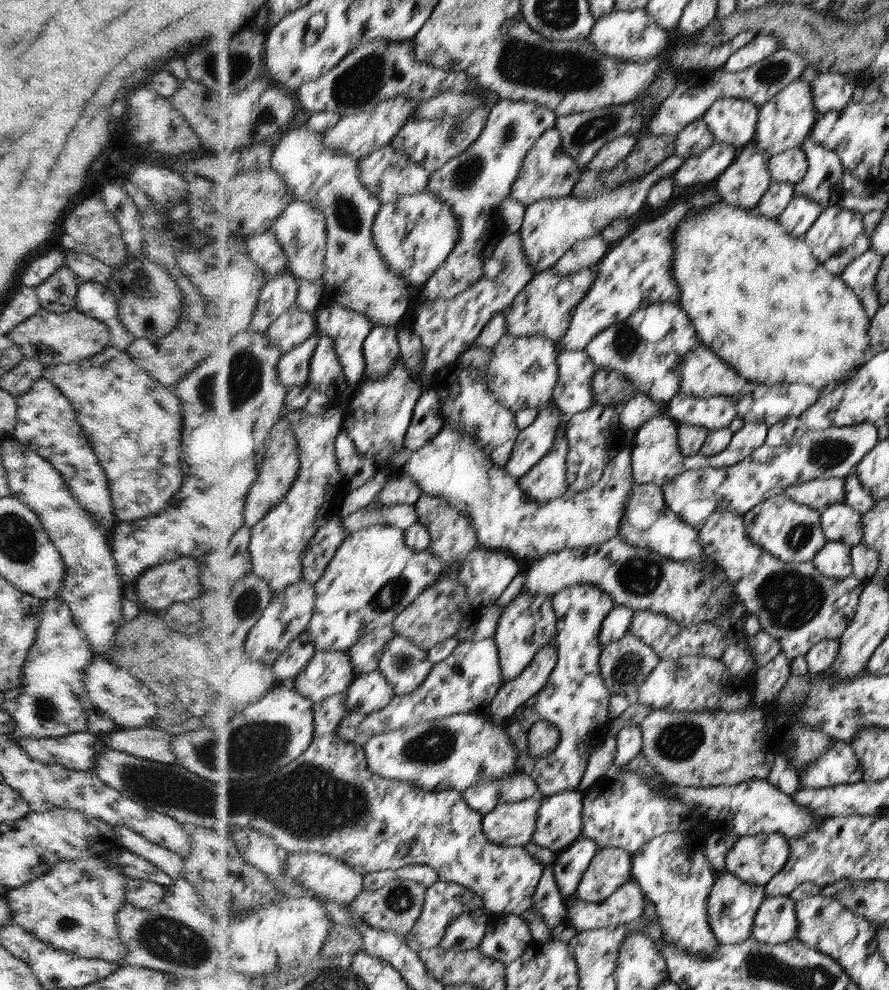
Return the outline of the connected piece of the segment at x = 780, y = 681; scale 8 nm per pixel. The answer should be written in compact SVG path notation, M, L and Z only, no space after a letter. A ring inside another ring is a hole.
M779 653L768 664L761 666L755 675L754 702L758 707L763 707L778 700L778 694L787 683L790 676L790 661Z

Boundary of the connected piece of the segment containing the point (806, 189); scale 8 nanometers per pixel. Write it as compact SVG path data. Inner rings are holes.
M809 138L800 146L806 154L808 170L804 180L793 185L795 196L806 196L823 209L838 205L844 195L844 168L836 152L818 146Z

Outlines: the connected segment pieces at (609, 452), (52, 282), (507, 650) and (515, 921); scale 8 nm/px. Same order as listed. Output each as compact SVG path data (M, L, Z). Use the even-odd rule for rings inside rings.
M595 404L589 410L576 414L568 420L564 430L568 438L568 479L569 489L582 492L594 486L605 472L606 466L617 453L628 445L626 433L619 422L616 410L610 405Z
M66 265L56 270L44 284L36 288L42 308L48 312L64 314L76 306L78 281Z
M526 588L501 610L497 632L492 639L496 642L498 649L504 683L517 679L521 672L533 662L541 648L548 644L555 644L556 622L560 622L560 618L556 618L556 616L557 611L553 607L552 597L546 596L546 594L532 596Z
M508 915L500 919L497 926L488 922L488 932L479 948L488 957L508 965L524 955L533 943L533 936L524 916Z

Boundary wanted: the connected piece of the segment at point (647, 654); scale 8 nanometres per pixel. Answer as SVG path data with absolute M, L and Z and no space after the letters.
M628 631L620 640L604 646L600 663L606 690L614 696L626 696L631 703L635 703L637 702L640 684L660 664L660 657L651 646Z

